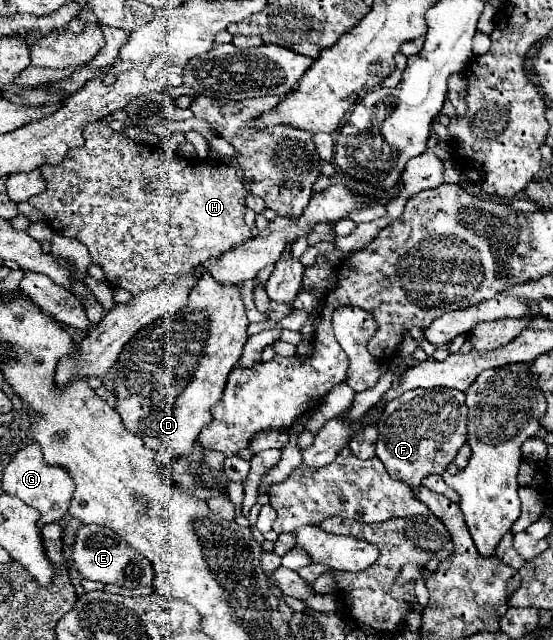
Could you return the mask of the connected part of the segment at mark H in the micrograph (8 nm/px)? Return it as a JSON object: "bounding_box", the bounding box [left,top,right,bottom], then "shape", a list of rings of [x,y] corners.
{"bounding_box":[28,122,252,296],"shape":[[[100,122],[88,124],[82,136],[84,146],[72,148],[64,156],[64,162],[58,166],[40,166],[48,186],[28,202],[44,212],[56,234],[82,242],[92,262],[102,266],[106,280],[114,288],[124,288],[136,296],[162,282],[172,282],[176,276],[192,272],[196,264],[218,258],[252,238],[252,230],[244,224],[244,198],[248,190],[234,166],[226,162],[188,160],[168,148],[128,140],[124,132],[114,132]]]}

